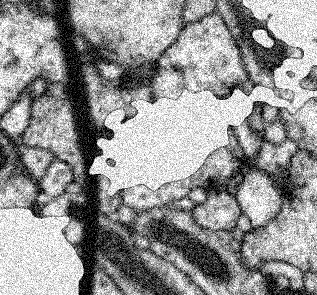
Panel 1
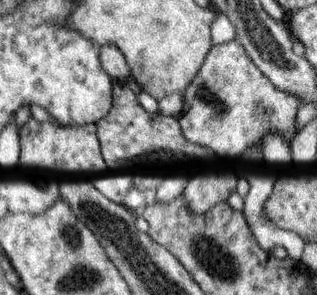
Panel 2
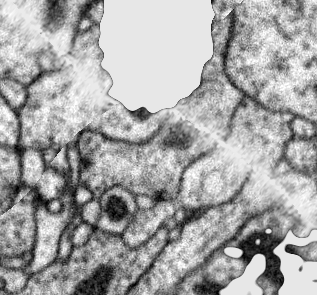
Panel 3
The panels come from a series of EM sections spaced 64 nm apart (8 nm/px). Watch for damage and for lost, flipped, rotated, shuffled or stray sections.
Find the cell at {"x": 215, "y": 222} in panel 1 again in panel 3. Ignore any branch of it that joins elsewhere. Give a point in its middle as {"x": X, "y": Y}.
{"x": 214, "y": 180}

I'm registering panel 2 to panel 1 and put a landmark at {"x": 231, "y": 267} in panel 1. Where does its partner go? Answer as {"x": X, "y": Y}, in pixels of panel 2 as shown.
{"x": 230, "y": 251}

